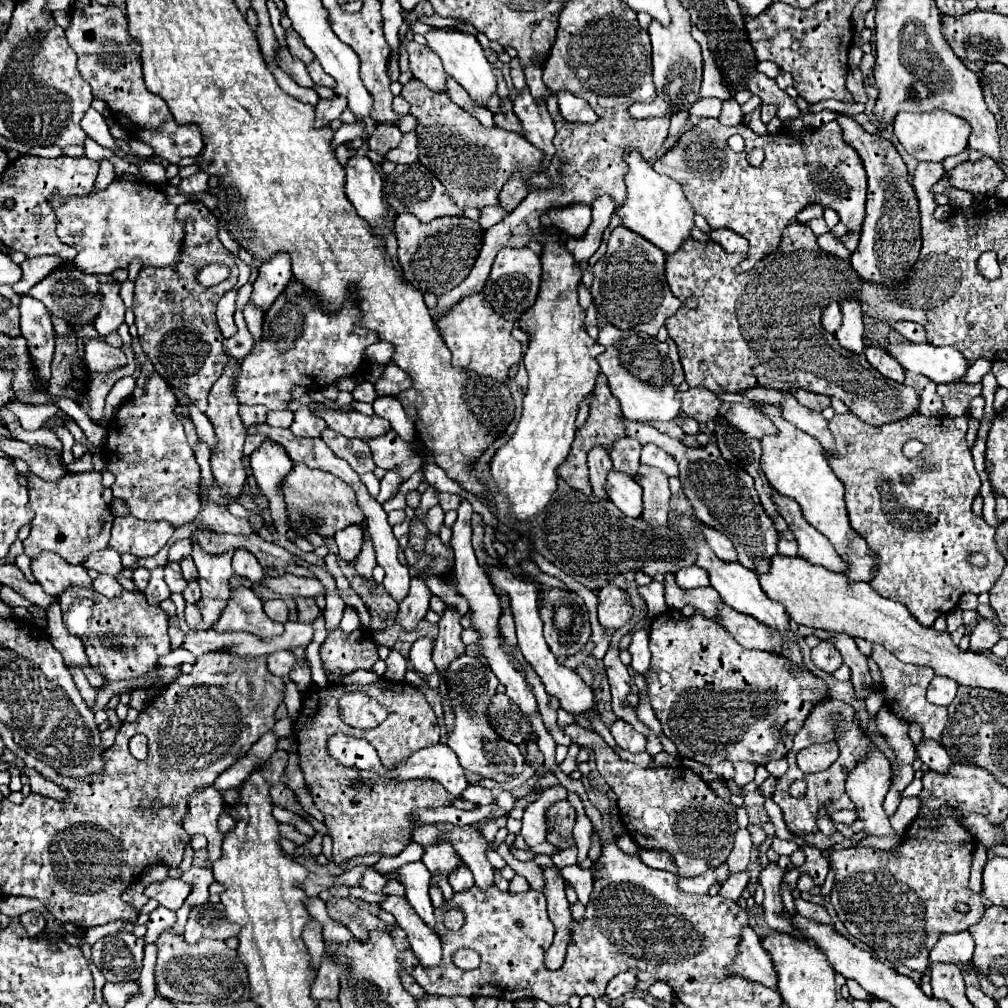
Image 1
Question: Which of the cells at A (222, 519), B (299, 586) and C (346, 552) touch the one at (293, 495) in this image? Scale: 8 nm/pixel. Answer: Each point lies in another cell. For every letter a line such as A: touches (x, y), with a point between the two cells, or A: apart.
A: apart
B: apart
C: touches (346, 526)

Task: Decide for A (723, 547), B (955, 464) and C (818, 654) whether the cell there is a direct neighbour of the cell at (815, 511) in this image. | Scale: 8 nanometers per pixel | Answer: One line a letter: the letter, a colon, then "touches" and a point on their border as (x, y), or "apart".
A: apart
B: touches (848, 518)
C: apart

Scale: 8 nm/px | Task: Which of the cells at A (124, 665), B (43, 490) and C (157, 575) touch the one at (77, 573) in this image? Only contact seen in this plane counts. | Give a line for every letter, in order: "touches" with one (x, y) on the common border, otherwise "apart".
A: touches (75, 586)
B: touches (59, 556)
C: apart

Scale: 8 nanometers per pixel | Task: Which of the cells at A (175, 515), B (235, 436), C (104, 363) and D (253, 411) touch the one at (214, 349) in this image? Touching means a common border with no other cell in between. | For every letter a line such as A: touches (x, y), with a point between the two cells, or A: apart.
A: touches (162, 378)
B: touches (214, 382)
C: apart
D: apart

